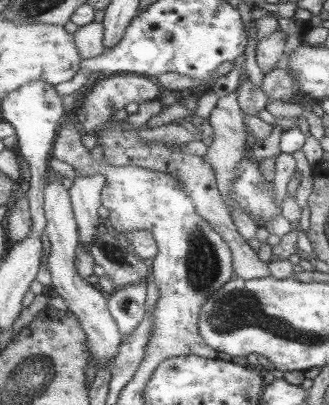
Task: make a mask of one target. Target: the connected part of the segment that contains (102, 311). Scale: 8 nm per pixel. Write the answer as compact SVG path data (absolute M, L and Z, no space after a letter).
M48 177L45 189L45 210L48 223L45 234L51 242L48 256L48 267L52 272L52 286L55 292L66 302L69 310L75 314L88 333L88 347L91 348L91 358L95 362L97 373L108 368L116 359L124 336L109 310L109 299L103 296L103 291L97 290L87 283L76 267L77 251L81 246L80 229L74 213L70 189L65 188L61 180L52 180Z

